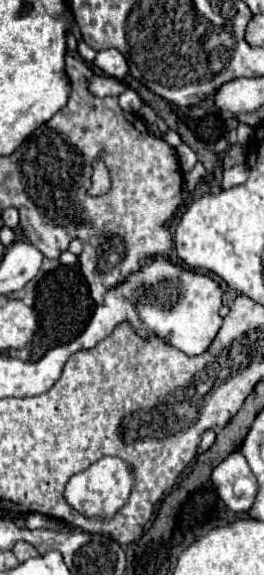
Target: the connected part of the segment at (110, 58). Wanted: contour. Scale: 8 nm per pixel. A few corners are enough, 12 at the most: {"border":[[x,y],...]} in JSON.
{"border":[[116,49],[98,51],[94,61],[106,75],[122,79],[128,63]]}

